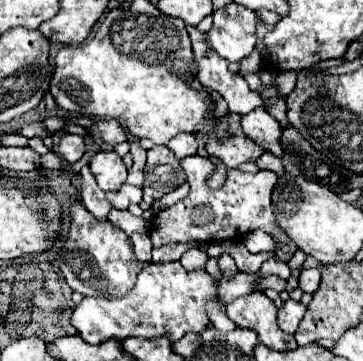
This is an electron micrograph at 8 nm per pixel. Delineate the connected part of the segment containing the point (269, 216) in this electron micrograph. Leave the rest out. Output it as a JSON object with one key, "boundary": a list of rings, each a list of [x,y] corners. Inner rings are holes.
{"boundary":[[[198,154],[180,160],[180,165],[189,183],[189,193],[185,199],[175,205],[159,211],[151,223],[151,241],[153,247],[161,247],[167,243],[187,243],[191,239],[199,241],[223,241],[237,239],[255,229],[267,231],[279,243],[287,243],[285,231],[277,225],[273,209],[271,209],[271,191],[275,187],[277,175],[271,171],[259,171],[257,175],[243,173],[239,169],[229,169],[223,187],[213,189],[207,185],[207,179],[213,175],[217,166],[209,158]]]}

